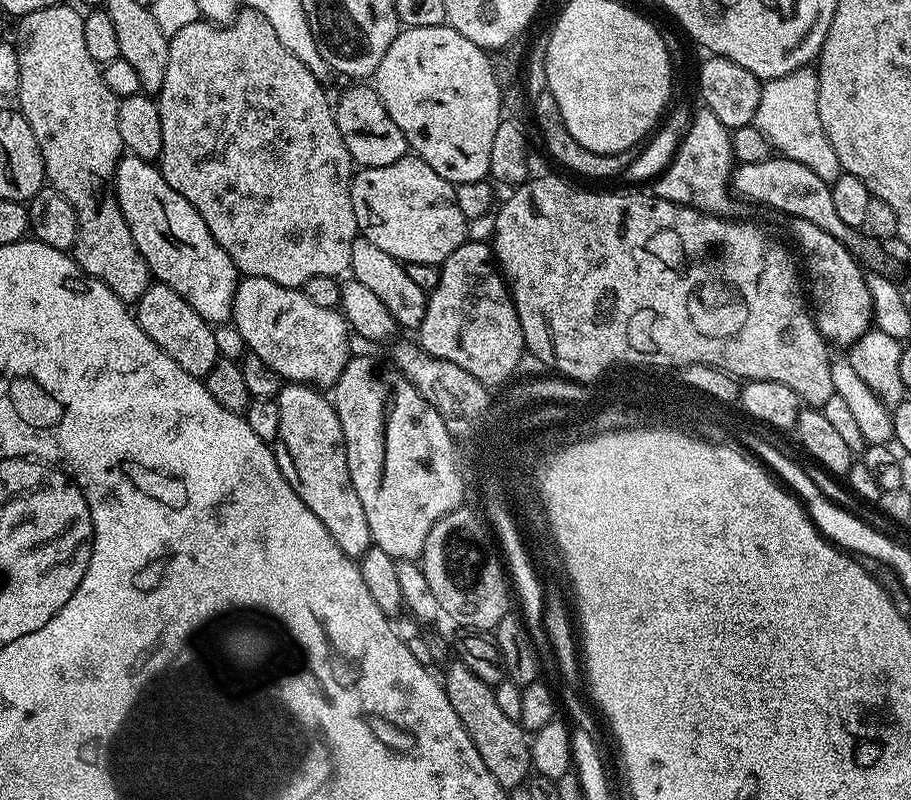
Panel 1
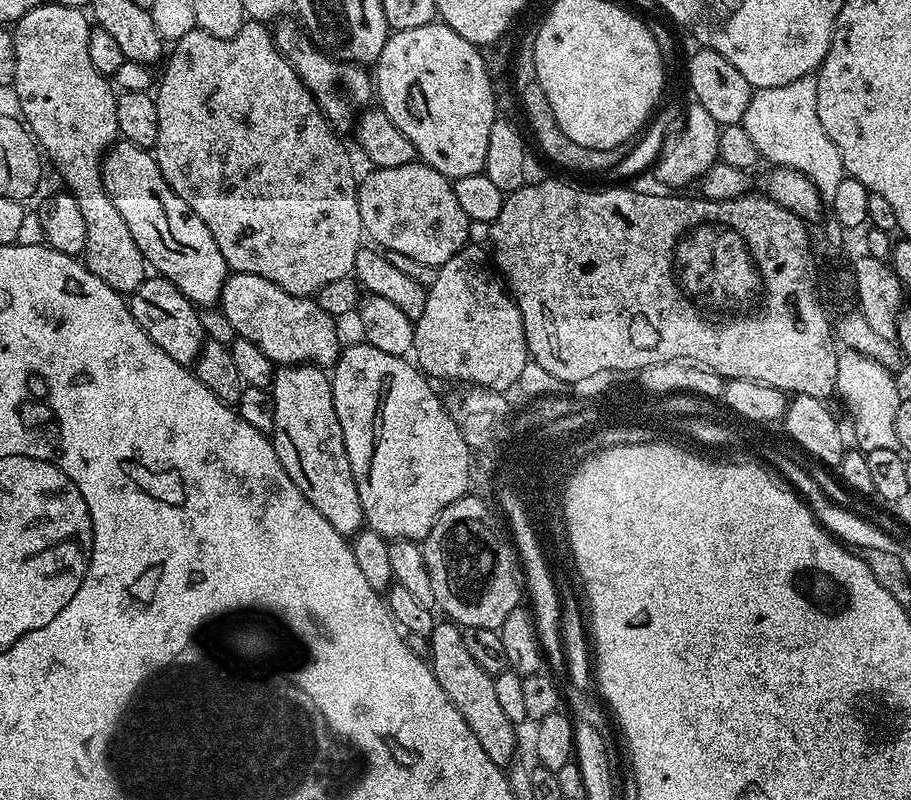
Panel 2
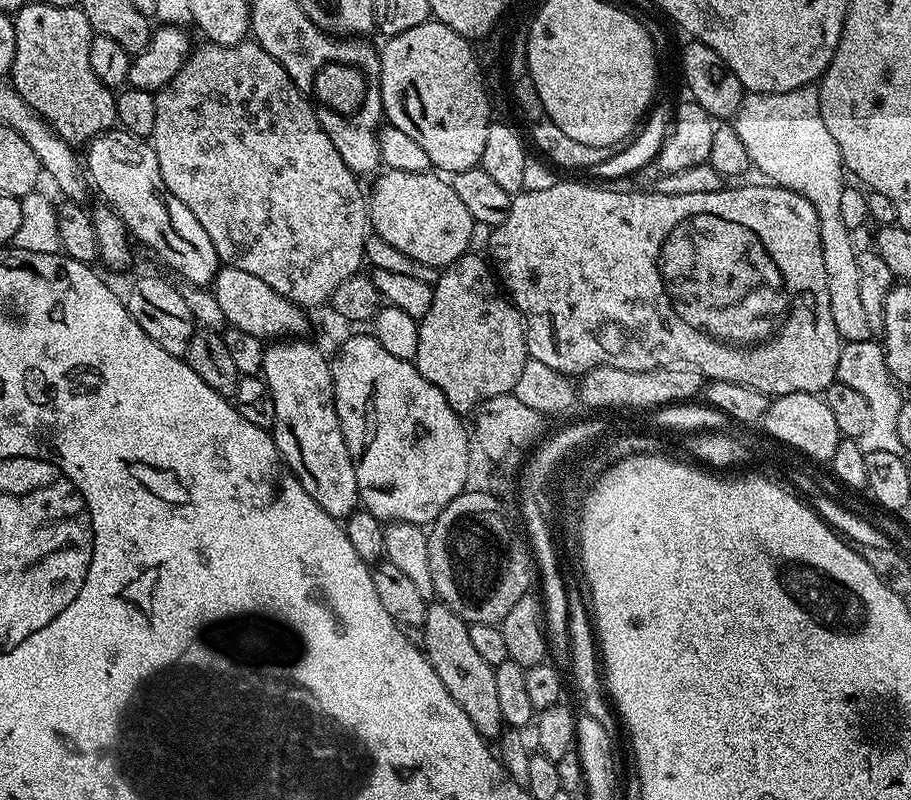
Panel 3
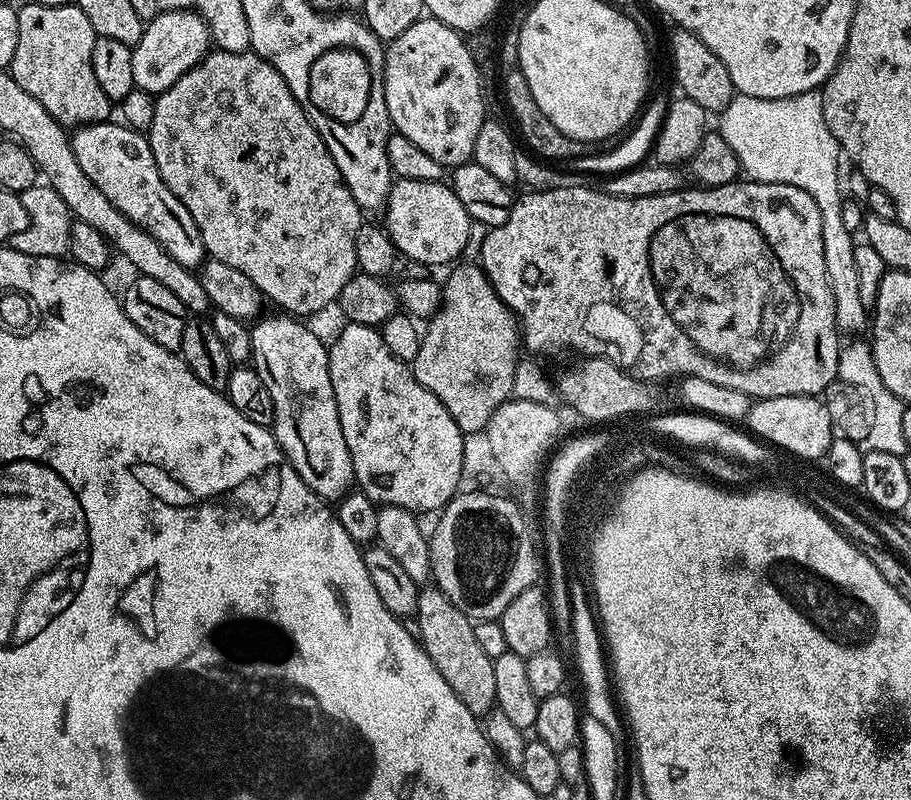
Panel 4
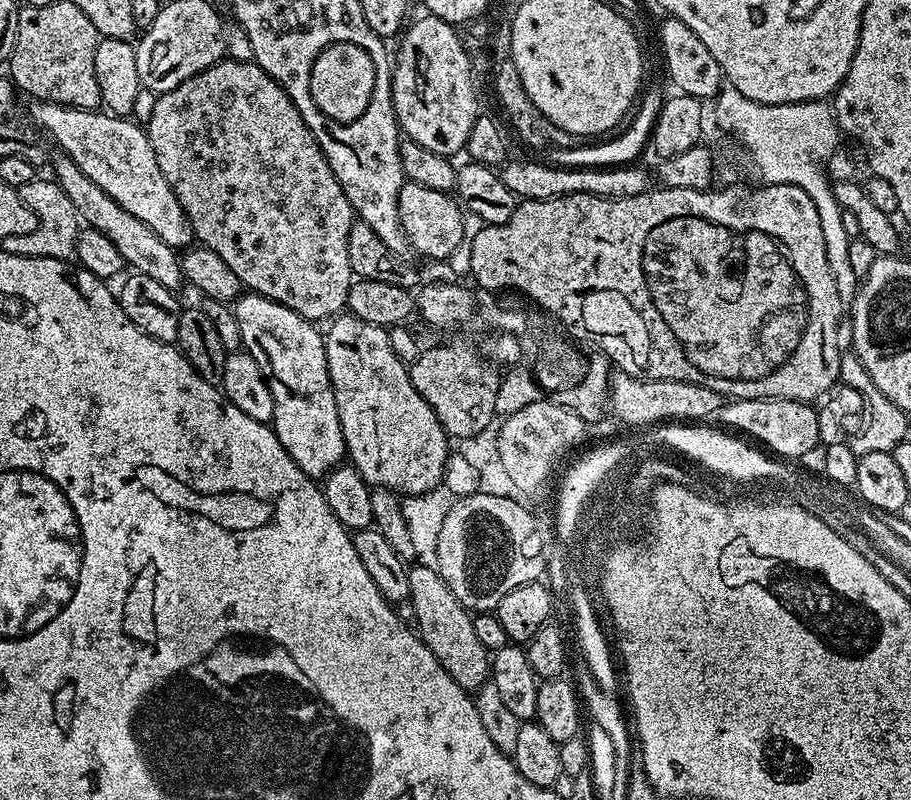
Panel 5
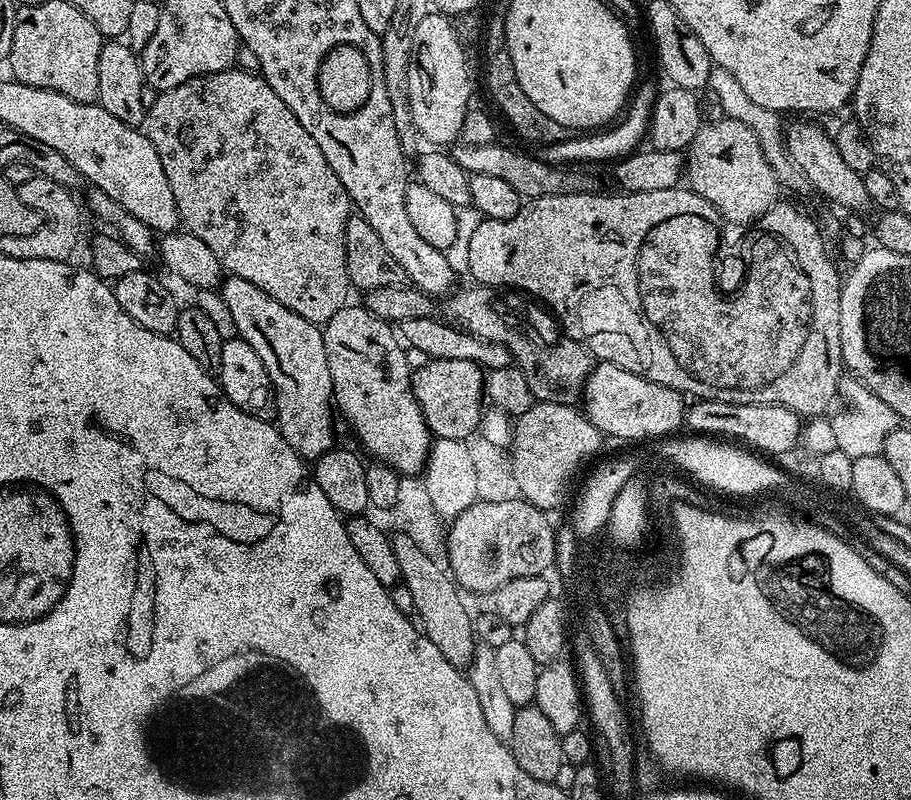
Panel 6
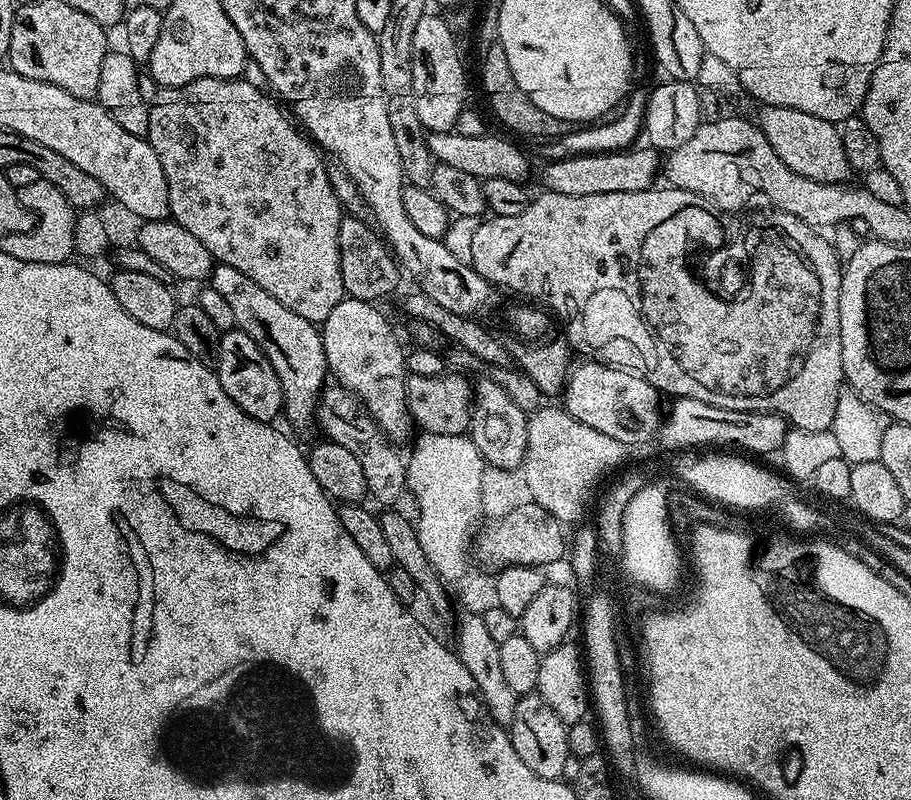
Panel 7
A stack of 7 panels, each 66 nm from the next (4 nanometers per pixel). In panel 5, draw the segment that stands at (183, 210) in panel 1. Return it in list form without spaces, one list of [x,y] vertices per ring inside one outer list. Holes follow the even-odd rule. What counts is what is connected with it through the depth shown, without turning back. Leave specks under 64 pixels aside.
[[[36,102],[31,106],[35,127],[45,128],[56,139],[59,151],[69,156],[94,186],[102,186],[126,214],[142,218],[162,242],[174,249],[184,250],[193,243],[190,218],[186,218],[174,190],[170,190],[170,182],[162,178],[158,158],[154,158],[148,133],[141,125],[131,118],[114,116],[104,110],[63,108],[61,104],[47,102]]]

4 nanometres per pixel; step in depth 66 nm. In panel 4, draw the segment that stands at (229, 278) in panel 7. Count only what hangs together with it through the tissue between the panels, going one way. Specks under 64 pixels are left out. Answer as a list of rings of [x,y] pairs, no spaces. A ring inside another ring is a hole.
[[[276,314],[257,319],[251,325],[252,358],[251,367],[266,382],[266,390],[270,390],[270,398],[274,398],[274,435],[284,457],[294,466],[294,470],[325,502],[337,499],[353,483],[352,459],[346,446],[346,438],[342,434],[342,422],[338,418],[338,402],[334,398],[334,386],[330,382],[330,366],[328,365],[328,348],[310,329],[307,323],[288,314]]]

